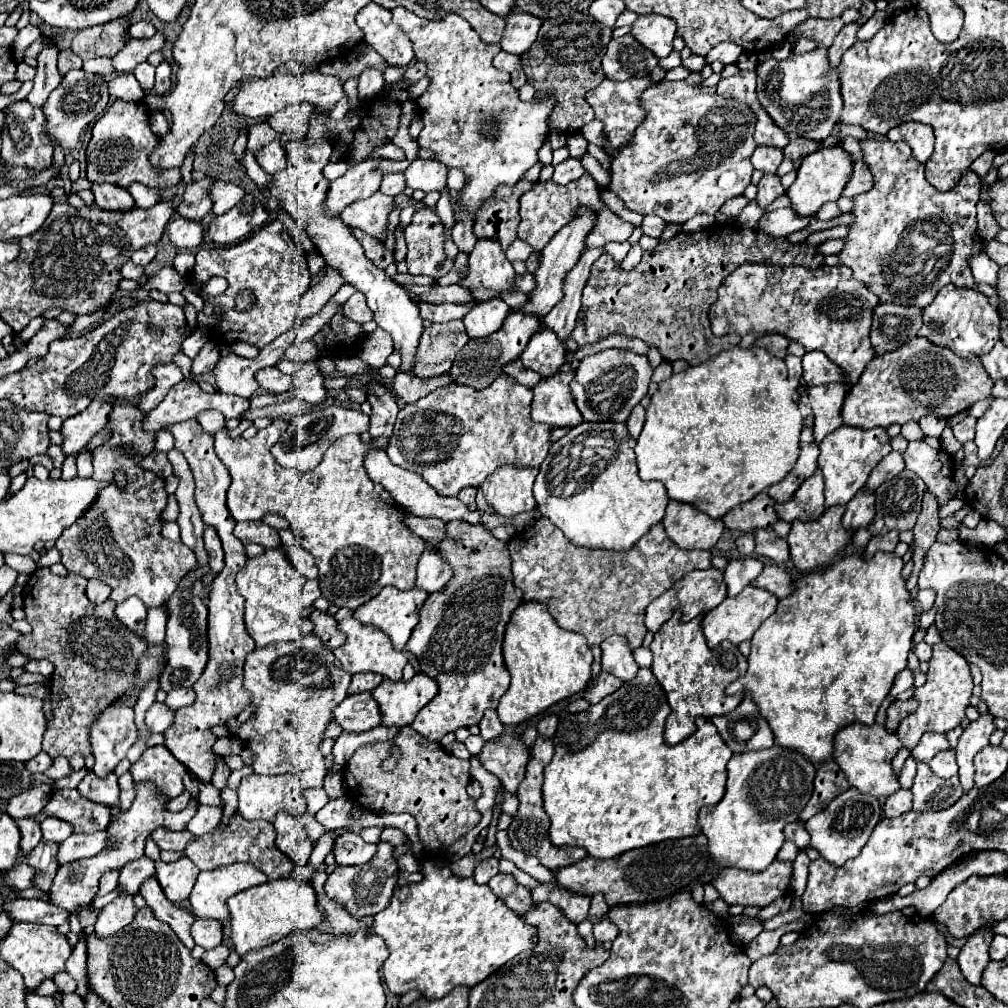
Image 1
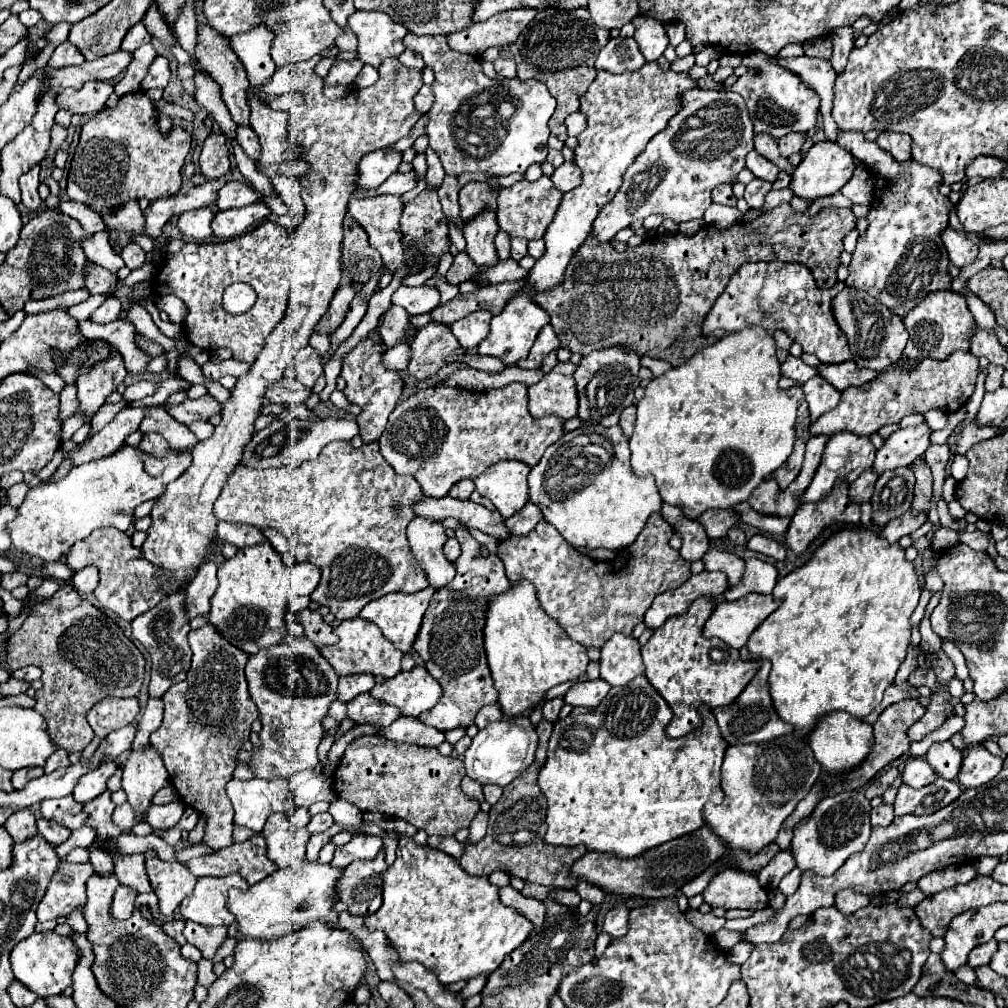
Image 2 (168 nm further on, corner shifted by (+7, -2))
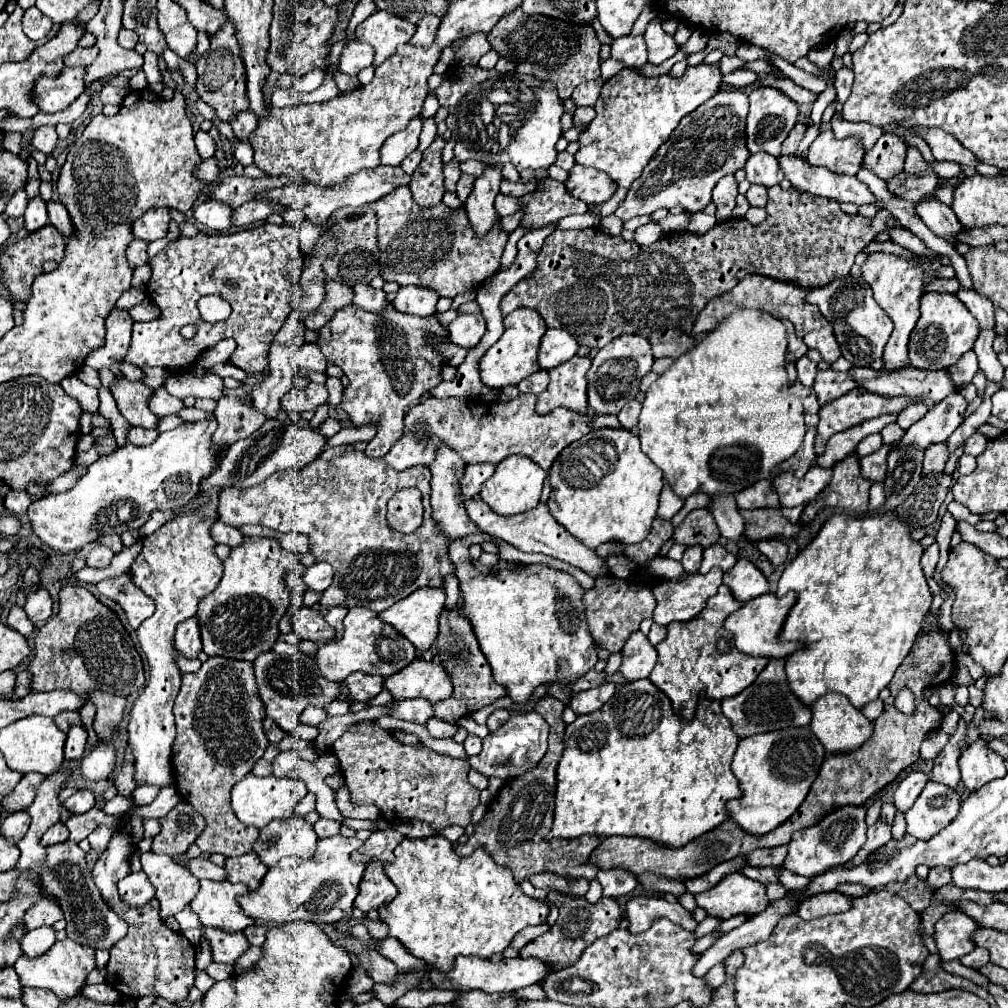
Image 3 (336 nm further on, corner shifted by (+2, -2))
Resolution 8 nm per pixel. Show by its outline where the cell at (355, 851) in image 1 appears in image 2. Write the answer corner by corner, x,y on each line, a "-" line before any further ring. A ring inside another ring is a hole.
373,835
353,837
347,845
335,849
335,857
333,857
331,865
337,869
345,869
349,863
353,863
357,859
373,859
381,847
383,847
381,837
373,837

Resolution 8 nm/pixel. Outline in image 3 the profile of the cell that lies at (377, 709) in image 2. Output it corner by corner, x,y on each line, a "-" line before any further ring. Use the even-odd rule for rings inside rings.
404,699
398,701
398,705
392,709
392,717
424,725
434,717
434,705
428,699

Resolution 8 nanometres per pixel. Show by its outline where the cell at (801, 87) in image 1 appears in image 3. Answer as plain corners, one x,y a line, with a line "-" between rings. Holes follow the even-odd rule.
758,87
750,93
750,111
746,117
746,147
750,153
766,151
780,157
780,145
798,121
798,105
786,97
782,91
772,87

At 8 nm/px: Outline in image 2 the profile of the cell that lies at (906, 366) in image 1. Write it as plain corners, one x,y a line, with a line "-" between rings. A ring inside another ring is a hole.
955,351
953,355
949,355
943,361
937,359
921,359
921,361
911,361
913,367
909,371
901,369
901,365
893,365
887,371
879,373
877,379
873,379
871,383
865,383
861,387
849,387
845,389
845,393
841,393
841,401
835,409
827,411
825,415
821,415
821,419
817,419
811,425
811,433
815,435
831,435
835,431
863,431
857,435
871,435
875,433
879,427
887,425
887,423
899,423
905,415
911,413
925,413
929,409
939,409
945,413
951,413
959,407
963,407
973,391
975,391
975,381
977,381
977,373
979,373
979,359
963,353
963,351

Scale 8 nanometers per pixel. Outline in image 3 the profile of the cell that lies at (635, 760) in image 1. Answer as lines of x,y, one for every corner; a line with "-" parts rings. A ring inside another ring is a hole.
640,679
616,687
616,693
602,709
576,717
564,735
552,835
562,839
580,837
584,833
598,837
628,835
660,841
668,847
684,847
692,839
718,827
728,817
726,801
742,797
738,779
730,769
740,737
732,731
730,719
722,715
720,701
704,698
702,692
695,714
698,716
702,710
700,719
694,717
688,725
672,711
670,699
660,693
654,683

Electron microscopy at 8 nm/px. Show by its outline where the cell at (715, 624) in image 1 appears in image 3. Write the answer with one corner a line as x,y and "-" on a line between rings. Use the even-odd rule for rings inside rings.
766,593
762,597
746,601
734,615
730,615
726,619
726,629
734,633
738,651
742,651
746,655
762,655
762,657
772,657
772,659
784,659
784,657
792,655
794,651
798,651
798,647
802,647
802,643
780,641
782,623
786,621
794,603
796,603
796,593
786,593
780,599
772,593

